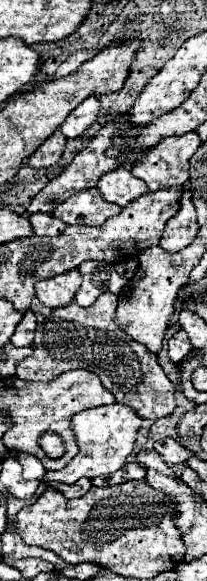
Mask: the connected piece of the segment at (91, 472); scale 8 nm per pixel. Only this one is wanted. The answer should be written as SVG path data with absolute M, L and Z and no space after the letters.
M107 405L107 407L93 407L85 409L71 419L71 429L75 433L75 441L79 447L79 453L69 461L67 467L61 471L47 471L43 481L59 481L59 483L75 483L81 477L97 477L97 475L111 475L119 471L133 449L135 435L141 427L141 417L133 413L127 405Z

